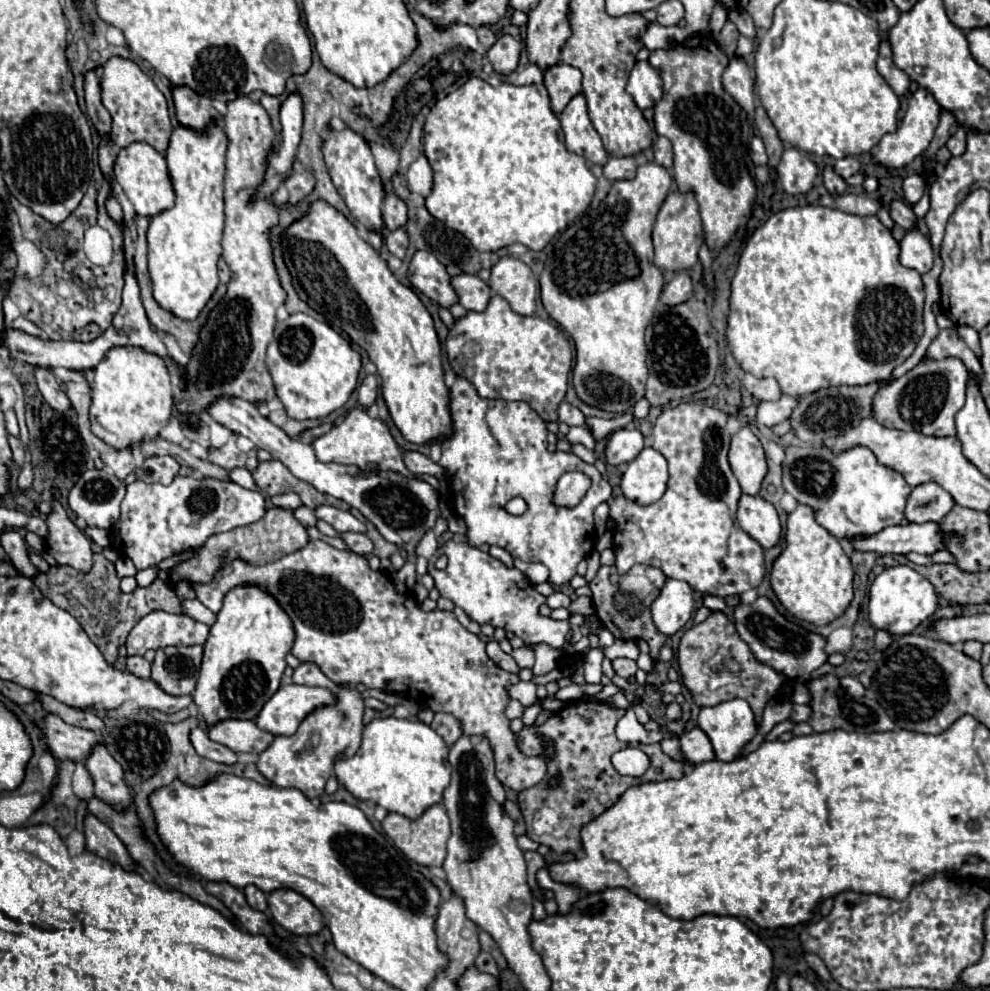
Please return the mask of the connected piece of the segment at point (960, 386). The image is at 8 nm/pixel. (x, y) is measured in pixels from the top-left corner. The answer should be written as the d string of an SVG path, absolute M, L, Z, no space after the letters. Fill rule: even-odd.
M957 357L923 359L915 369L905 373L901 379L877 391L877 395L873 397L871 417L889 429L921 431L923 435L933 435L933 437L955 435L957 433L955 415L965 405L969 379L971 371ZM945 381L947 381L947 393L945 393Z

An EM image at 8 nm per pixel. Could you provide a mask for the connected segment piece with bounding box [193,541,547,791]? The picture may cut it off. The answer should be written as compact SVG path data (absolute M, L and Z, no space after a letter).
M309 541L307 547L267 565L251 565L243 559L223 563L209 583L193 583L193 591L207 609L219 613L225 595L239 585L257 585L265 593L275 597L275 601L293 621L295 643L291 653L301 663L319 665L319 669L335 683L363 683L365 687L395 691L405 695L407 699L417 701L423 707L433 709L435 713L445 711L455 715L463 723L465 733L485 735L489 739L495 755L497 779L513 791L529 789L545 777L547 763L541 757L527 757L517 749L513 731L509 729L509 719L505 717L505 705L509 703L505 687L517 683L519 677L495 665L485 653L485 643L477 635L469 633L461 623L457 625L457 619L451 611L435 609L431 613L425 613L419 609L419 603L415 599L411 611L411 607L407 605L409 597L395 593L393 581L381 571L371 571L365 557L353 551L339 551L323 541Z

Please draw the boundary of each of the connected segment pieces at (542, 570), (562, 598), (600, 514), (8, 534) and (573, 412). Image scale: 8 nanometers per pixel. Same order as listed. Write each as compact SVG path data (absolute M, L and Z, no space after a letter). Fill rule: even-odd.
M522 561L522 566L515 567L523 571L523 573L525 573L527 577L529 577L529 581L531 581L533 585L541 584L548 581L549 570L544 565L529 564Z
M555 591L553 595L547 597L547 605L551 609L557 609L557 607L569 607L571 605L571 599L567 595L563 595L561 591Z
M601 503L601 505L595 509L595 529L597 529L599 535L605 533L607 517L609 517L609 505L607 505L607 503Z
M3 531L1 533L1 545L3 545L5 553L9 555L9 559L11 559L13 567L17 569L19 575L33 579L39 573L37 567L29 559L29 549L27 549L25 539L17 531Z
M563 401L563 405L559 405L559 421L565 421L567 425L579 425L579 427L587 427L587 419L585 419L585 415L577 409L577 407L573 407L573 405L569 405L567 401Z

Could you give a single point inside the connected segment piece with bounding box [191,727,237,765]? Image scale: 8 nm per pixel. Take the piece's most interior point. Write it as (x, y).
(203, 745)

